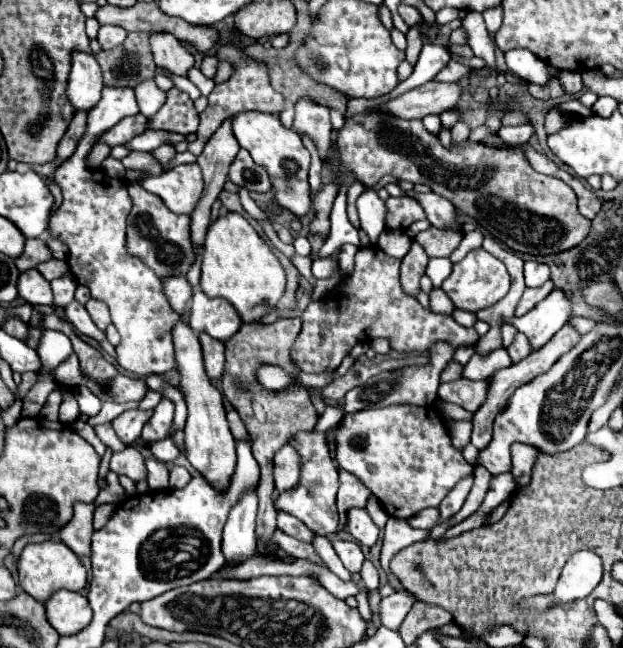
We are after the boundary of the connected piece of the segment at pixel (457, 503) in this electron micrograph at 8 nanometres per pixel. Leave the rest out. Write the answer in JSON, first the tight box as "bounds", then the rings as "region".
{"bounds":[440,477,472,523],"region":[[[466,477],[466,481],[460,481],[460,485],[456,485],[456,489],[452,489],[452,493],[448,493],[448,497],[440,503],[440,523],[444,519],[448,519],[450,515],[454,515],[466,501],[468,493],[472,487],[472,477]]]}

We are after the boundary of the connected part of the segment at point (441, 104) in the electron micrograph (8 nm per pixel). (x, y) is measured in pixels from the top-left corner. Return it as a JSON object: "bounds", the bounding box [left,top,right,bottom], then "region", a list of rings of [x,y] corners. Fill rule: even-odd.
{"bounds":[380,81,464,119],"region":[[[428,81],[396,99],[390,99],[380,109],[390,111],[392,115],[400,115],[404,119],[422,119],[428,113],[442,113],[454,107],[462,97],[464,85],[462,81],[438,83]]]}

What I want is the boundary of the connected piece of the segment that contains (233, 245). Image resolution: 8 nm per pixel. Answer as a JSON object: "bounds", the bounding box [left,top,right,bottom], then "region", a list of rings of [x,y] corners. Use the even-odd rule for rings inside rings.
{"bounds":[200,213,286,323],"region":[[[230,213],[208,227],[200,287],[208,297],[222,297],[232,303],[244,323],[254,323],[276,309],[286,289],[286,273],[256,229],[242,215]]]}

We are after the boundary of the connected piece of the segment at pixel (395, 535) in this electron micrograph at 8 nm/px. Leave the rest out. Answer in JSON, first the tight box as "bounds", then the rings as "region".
{"bounds":[380,517,428,593],"region":[[[390,517],[386,527],[384,527],[384,539],[382,539],[382,553],[380,553],[380,565],[388,577],[388,585],[394,589],[394,591],[400,591],[400,593],[406,593],[404,585],[398,581],[398,577],[390,571],[390,561],[392,557],[412,545],[414,541],[422,541],[428,537],[428,531],[424,529],[414,529],[408,525],[408,521],[404,519],[396,519],[396,517]]]}

